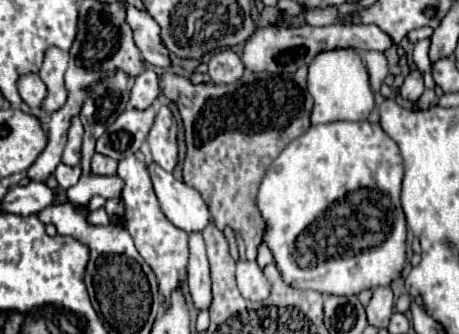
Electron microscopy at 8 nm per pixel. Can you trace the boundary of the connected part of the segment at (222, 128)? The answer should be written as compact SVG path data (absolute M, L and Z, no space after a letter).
M307 66L293 74L255 74L245 72L241 80L233 84L191 84L187 78L165 72L159 76L161 92L179 106L179 114L185 126L187 158L183 164L183 182L195 188L209 206L213 222L219 230L231 226L243 236L249 250L247 260L257 258L257 246L261 244L265 232L265 220L257 208L257 190L269 168L269 164L279 156L279 152L305 130L309 130L309 114L313 108L313 98L307 92Z

